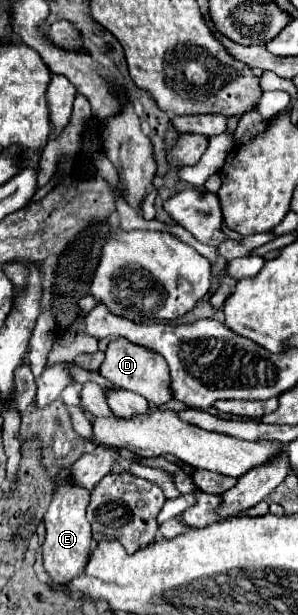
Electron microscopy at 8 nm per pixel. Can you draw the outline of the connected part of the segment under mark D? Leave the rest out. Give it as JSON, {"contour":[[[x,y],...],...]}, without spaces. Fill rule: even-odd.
{"contour":[[[113,339],[107,345],[105,351],[105,361],[99,367],[99,373],[107,377],[111,383],[115,383],[121,389],[139,393],[147,397],[151,405],[159,405],[159,401],[169,401],[171,399],[171,389],[169,389],[169,369],[163,357],[157,353],[151,353],[149,349],[143,349],[141,345],[135,345],[127,339]]]}

